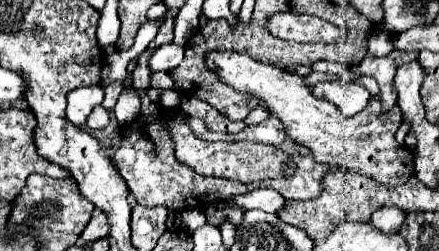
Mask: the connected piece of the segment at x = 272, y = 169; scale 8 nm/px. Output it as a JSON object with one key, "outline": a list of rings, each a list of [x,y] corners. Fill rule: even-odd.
{"outline":[[[175,111],[175,121],[169,121],[171,131],[173,131],[173,141],[175,141],[175,155],[181,163],[189,165],[191,169],[195,169],[201,175],[215,175],[215,177],[224,177],[251,184],[277,177],[279,173],[283,173],[281,169],[289,161],[287,155],[273,145],[249,141],[203,141],[191,133],[191,129],[183,123],[183,119],[185,119],[185,115],[181,111]]]}

